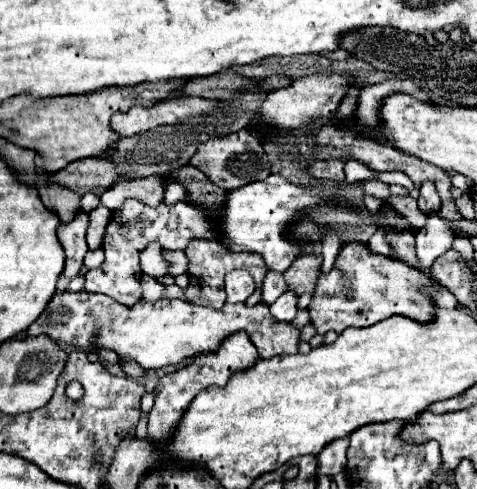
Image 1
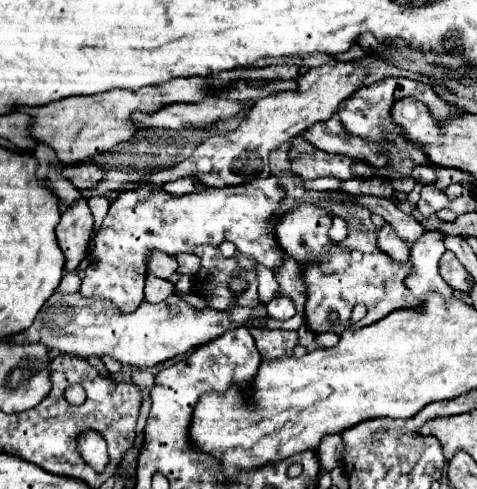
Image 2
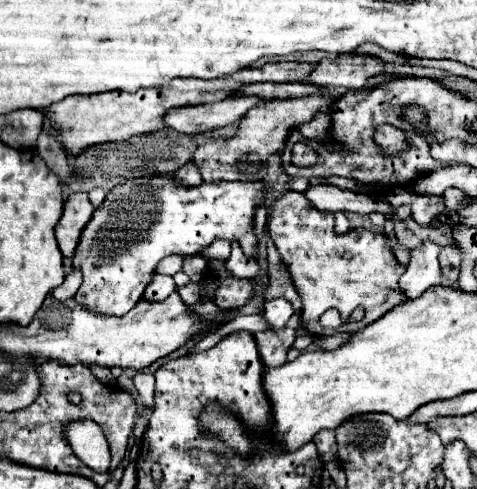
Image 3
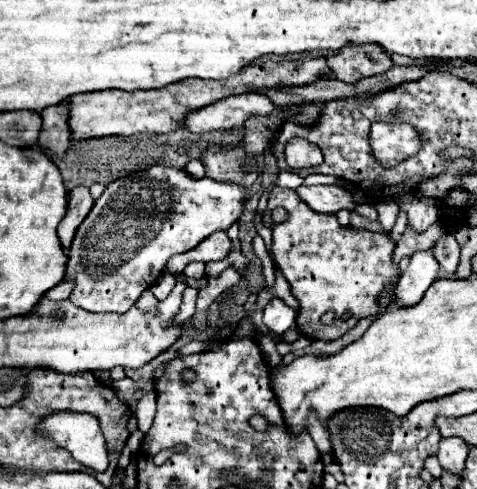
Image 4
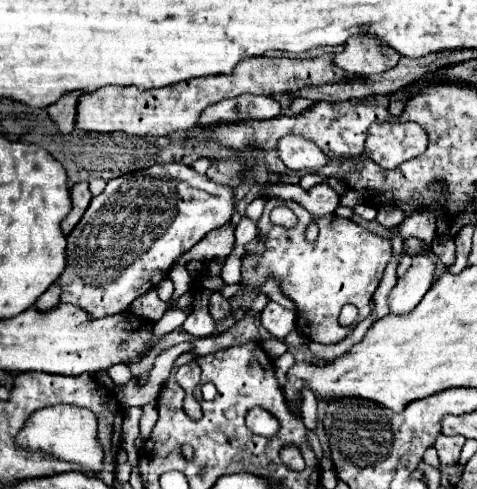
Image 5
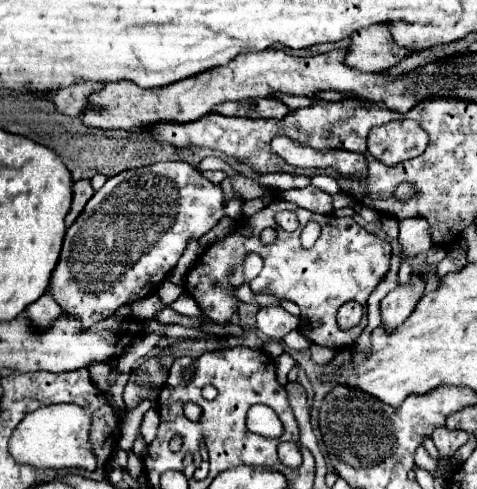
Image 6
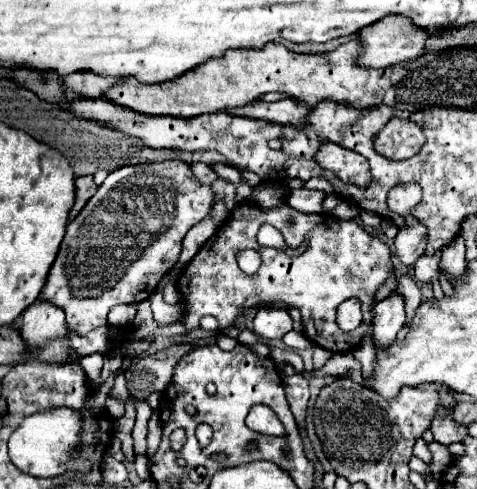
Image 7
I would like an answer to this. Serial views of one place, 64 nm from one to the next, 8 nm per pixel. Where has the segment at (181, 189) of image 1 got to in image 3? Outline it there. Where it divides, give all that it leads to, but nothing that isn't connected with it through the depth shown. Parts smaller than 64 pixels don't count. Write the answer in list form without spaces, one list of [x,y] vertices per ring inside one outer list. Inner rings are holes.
[[[188,162],[186,166],[182,166],[178,172],[178,180],[184,178],[184,184],[200,184],[202,182],[202,176],[200,176],[200,170],[194,162]]]

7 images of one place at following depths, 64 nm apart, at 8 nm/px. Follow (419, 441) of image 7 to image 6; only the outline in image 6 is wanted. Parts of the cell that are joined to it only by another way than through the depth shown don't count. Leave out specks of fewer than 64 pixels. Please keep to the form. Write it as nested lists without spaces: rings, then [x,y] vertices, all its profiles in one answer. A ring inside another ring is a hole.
[[[418,446],[418,448],[416,448],[414,458],[416,458],[416,464],[418,464],[418,466],[422,466],[424,470],[430,470],[430,472],[434,472],[434,470],[436,470],[436,460],[426,452],[426,448],[424,448],[424,446]]]

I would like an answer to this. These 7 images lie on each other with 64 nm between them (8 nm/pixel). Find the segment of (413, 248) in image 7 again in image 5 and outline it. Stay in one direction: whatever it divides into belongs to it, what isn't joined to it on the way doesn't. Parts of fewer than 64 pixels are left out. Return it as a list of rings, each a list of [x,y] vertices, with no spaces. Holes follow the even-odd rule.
[[[416,212],[416,216],[406,216],[400,222],[400,234],[402,240],[410,240],[410,238],[418,238],[424,246],[432,246],[434,240],[434,216],[432,212]]]

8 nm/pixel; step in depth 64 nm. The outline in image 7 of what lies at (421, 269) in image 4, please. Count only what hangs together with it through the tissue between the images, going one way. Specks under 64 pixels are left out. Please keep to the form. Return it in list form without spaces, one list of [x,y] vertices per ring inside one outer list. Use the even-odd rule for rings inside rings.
[[[398,292],[380,300],[374,310],[374,318],[370,322],[372,328],[372,344],[374,348],[388,348],[396,340],[396,332],[400,332],[404,324],[404,296]]]

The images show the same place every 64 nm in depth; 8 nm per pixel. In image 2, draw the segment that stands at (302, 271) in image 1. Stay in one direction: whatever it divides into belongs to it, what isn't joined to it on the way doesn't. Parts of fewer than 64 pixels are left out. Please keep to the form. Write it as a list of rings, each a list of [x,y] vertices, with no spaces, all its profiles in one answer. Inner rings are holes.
[[[286,258],[280,268],[272,270],[276,276],[276,282],[280,282],[280,296],[290,296],[296,310],[302,314],[304,312],[304,284],[300,284],[300,266],[296,266],[294,260]]]

